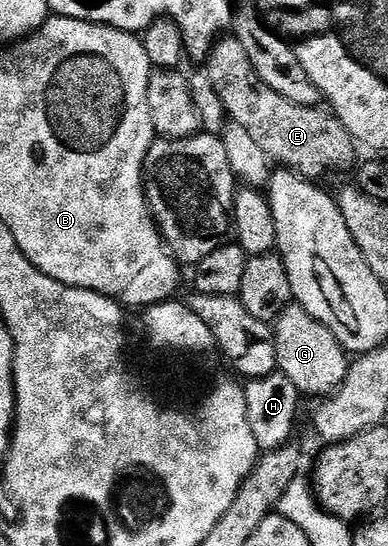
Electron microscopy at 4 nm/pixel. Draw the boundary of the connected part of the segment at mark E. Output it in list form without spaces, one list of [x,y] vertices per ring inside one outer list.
[[[233,34],[219,39],[210,49],[204,71],[208,78],[212,78],[216,94],[220,94],[227,117],[244,126],[275,165],[290,169],[305,180],[322,182],[325,176],[342,172],[353,162],[355,145],[333,112],[322,106],[296,106],[296,102],[280,98],[272,86],[264,86],[264,82],[260,82],[260,74],[252,70],[252,62],[248,62],[244,46],[240,46]]]

